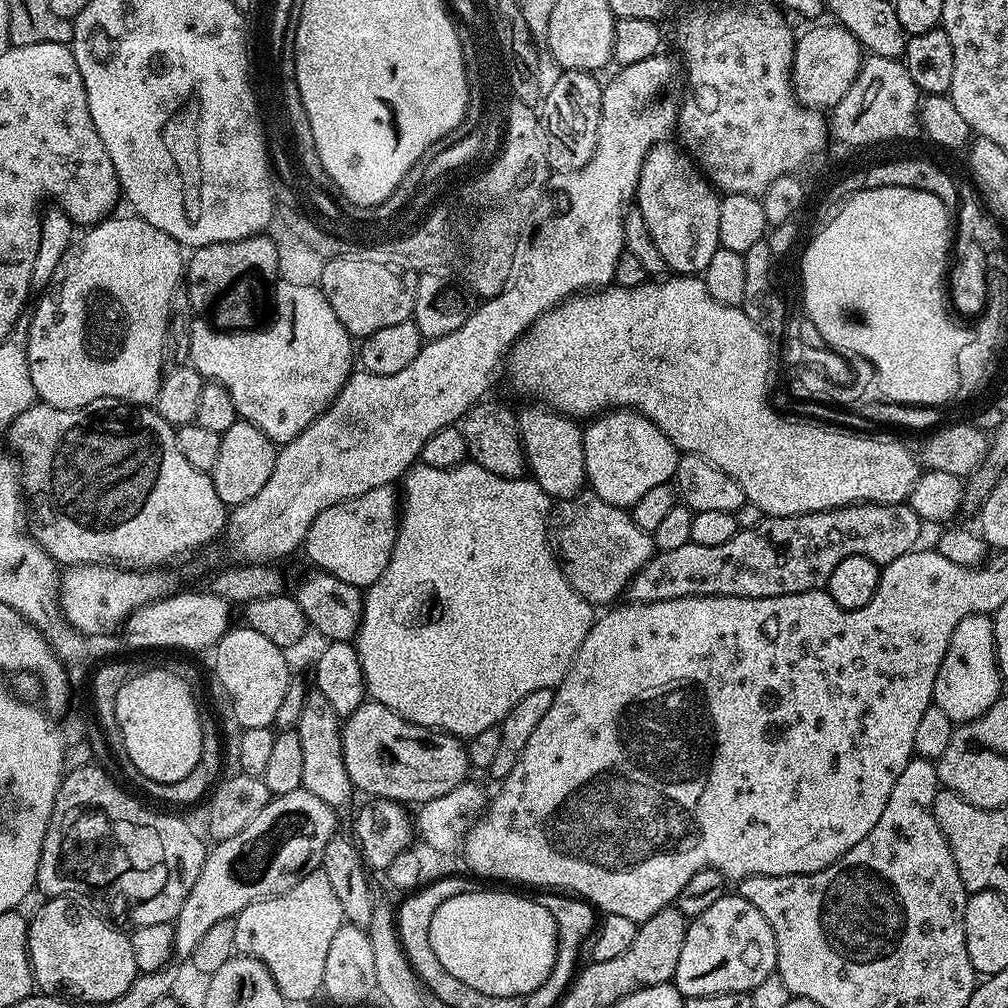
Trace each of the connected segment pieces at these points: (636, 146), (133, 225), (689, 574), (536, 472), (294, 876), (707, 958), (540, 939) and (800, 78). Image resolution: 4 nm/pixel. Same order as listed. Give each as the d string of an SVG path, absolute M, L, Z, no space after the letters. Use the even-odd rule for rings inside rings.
M657 54L650 58L642 58L642 62L634 62L633 64L625 64L609 78L608 84L602 88L602 110L600 111L600 121L598 122L598 138L596 139L596 149L590 158L590 162L586 162L582 167L574 169L572 172L553 171L548 177L548 183L542 192L542 200L547 203L546 208L552 212L552 218L545 220L544 224L540 218L533 219L532 230L527 235L527 244L521 253L515 254L514 270L507 273L507 279L503 281L504 289L497 296L492 296L484 305L473 307L472 313L466 318L466 322L462 322L462 326L458 326L458 330L454 330L454 334L446 334L437 340L427 341L421 347L418 358L414 358L414 362L410 362L410 366L398 370L398 374L370 374L363 370L353 371L348 381L342 386L342 390L334 398L332 405L325 410L318 419L310 422L310 426L306 426L306 430L302 430L302 434L298 434L288 444L283 445L276 453L276 461L274 462L274 474L270 474L270 479L266 482L266 486L262 486L262 490L258 490L258 494L254 494L254 498L250 498L250 502L245 504L237 504L228 513L228 527L226 529L226 540L232 543L232 548L236 551L237 561L240 562L276 562L279 556L288 556L292 551L299 549L303 545L308 527L314 522L314 518L318 518L318 514L322 514L322 510L326 510L330 506L334 506L343 500L354 500L356 497L366 494L375 488L386 488L395 485L397 481L403 477L409 468L413 467L420 459L420 451L422 446L426 446L426 438L430 438L430 434L438 434L438 430L453 427L464 415L468 413L469 408L473 404L485 399L489 395L488 392L492 388L492 383L496 380L496 371L501 371L502 365L505 363L506 357L512 350L512 345L527 332L528 327L536 321L539 316L549 312L556 305L561 304L563 300L567 300L569 296L574 296L589 290L599 290L609 287L614 281L614 266L618 266L618 258L626 251L624 247L624 217L626 215L626 207L624 203L633 199L635 188L638 186L638 178L642 170L642 162L646 158L646 154L655 144L665 143L669 139L668 136L677 131L678 117L680 115L680 99L682 96L682 64L679 59L671 60L665 54ZM526 278L526 288L520 286L517 280Z
M127 214L128 216L113 215L111 218L100 221L99 224L89 227L84 237L77 239L72 247L68 249L68 253L62 258L60 269L56 271L56 278L48 285L44 296L36 304L36 313L33 314L32 320L27 321L28 325L28 365L30 366L30 382L34 382L34 390L37 397L43 403L61 408L62 410L87 409L95 400L128 400L132 406L148 406L155 401L162 373L166 368L166 337L168 335L168 318L170 315L170 294L174 294L174 290L181 287L182 273L186 268L186 260L180 252L182 245L174 238L170 238L170 234L166 234L162 230L158 230L154 226L150 226L150 222L141 220L135 214Z
M848 504L844 508L827 508L824 512L807 512L801 516L769 516L758 526L741 528L722 546L698 546L688 543L675 550L657 551L652 559L634 574L626 589L629 601L658 602L687 596L741 596L742 598L770 598L795 592L815 592L828 583L834 566L842 558L865 556L875 564L886 565L894 558L913 551L920 540L920 516L909 504Z
M547 406L519 409L520 441L524 443L524 458L531 479L549 498L565 500L585 487L584 433L573 417L565 416Z
M304 787L294 790L290 794L272 796L268 804L234 838L226 838L215 845L216 849L209 851L204 858L204 865L198 874L198 882L194 882L194 890L182 902L182 910L178 910L174 921L176 930L176 946L174 949L177 957L191 957L192 951L202 942L206 930L223 920L232 920L246 906L250 906L254 900L265 900L271 896L282 894L290 890L304 876L320 868L320 859L326 850L326 842L330 842L332 836L337 835L336 828L337 809L332 808L322 798L314 798Z
M726 894L688 924L674 983L681 996L751 993L762 978L776 972L776 939L760 911L739 894Z
M516 895L516 920L484 920L484 928L476 928L476 916L472 916L472 928L430 928L430 946L436 961L458 982L474 986L482 994L491 996L525 996L542 986L553 975L558 964L556 923L546 906L538 906L531 895Z
M839 23L820 24L809 32L799 33L792 54L792 87L796 99L805 108L831 110L850 90L854 78L860 72L862 49L860 44Z

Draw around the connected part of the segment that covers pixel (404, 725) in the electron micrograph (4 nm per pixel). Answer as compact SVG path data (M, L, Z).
M371 698L365 699L358 710L354 710L354 714L343 721L340 737L346 774L350 774L353 789L357 793L365 792L365 797L368 798L395 800L397 804L405 806L419 806L434 798L442 798L442 794L450 794L450 790L469 779L468 749L461 737L418 726Z

